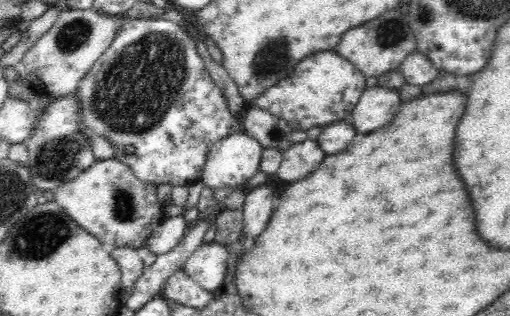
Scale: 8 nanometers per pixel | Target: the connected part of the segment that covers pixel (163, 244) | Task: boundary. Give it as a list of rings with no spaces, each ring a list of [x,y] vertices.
[[[183,216],[164,219],[164,222],[145,240],[143,251],[154,254],[166,254],[180,244],[189,228],[185,225]]]

